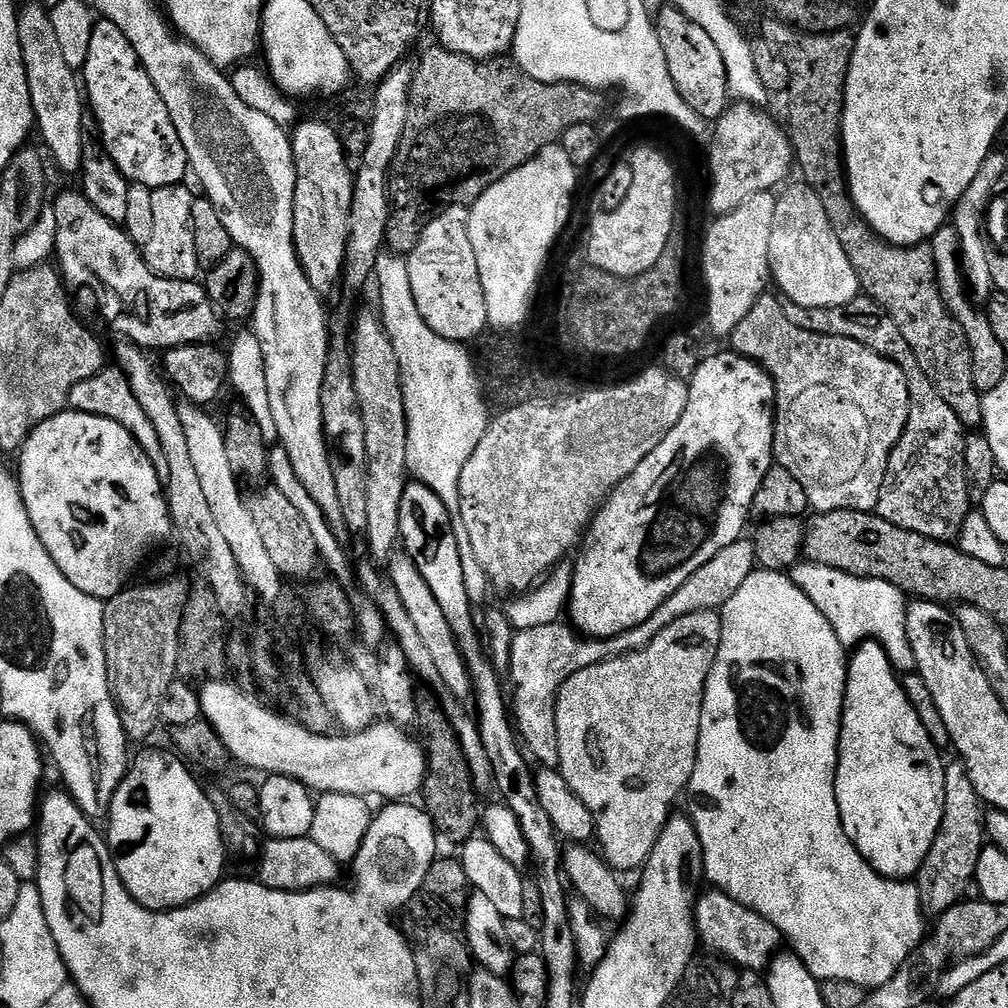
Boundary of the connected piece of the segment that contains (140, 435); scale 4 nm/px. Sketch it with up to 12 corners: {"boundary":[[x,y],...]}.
{"boundary":[[105,366],[70,390],[68,408],[110,418],[138,442],[161,482],[162,442],[124,373]]}

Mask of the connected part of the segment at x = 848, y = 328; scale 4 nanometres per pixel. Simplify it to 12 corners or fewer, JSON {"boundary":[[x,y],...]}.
{"boundary":[[867,298],[784,300],[798,330],[862,342],[906,374],[908,421],[874,512],[955,541],[974,493],[966,429],[894,318]]}

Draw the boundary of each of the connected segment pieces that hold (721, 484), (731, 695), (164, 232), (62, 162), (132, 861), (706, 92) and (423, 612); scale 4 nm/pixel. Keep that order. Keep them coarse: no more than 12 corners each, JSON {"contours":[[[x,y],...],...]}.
{"contours":[[[701,359],[609,494],[567,619],[609,640],[745,535],[774,382]],[[783,572],[720,612],[690,809],[818,981],[926,939],[836,801],[846,649]],[[183,183],[152,189],[150,270],[172,280],[201,275],[192,201]],[[47,7],[19,9],[38,136],[79,173],[86,100]],[[156,752],[106,817],[118,878],[151,912],[226,872],[218,814]],[[675,6],[655,13],[678,94],[703,120],[728,111],[726,63]],[[408,553],[386,567],[443,687],[457,701],[473,691],[456,636]]]}

